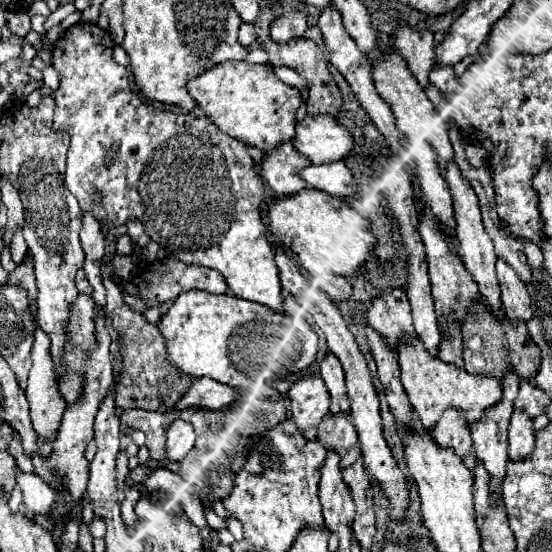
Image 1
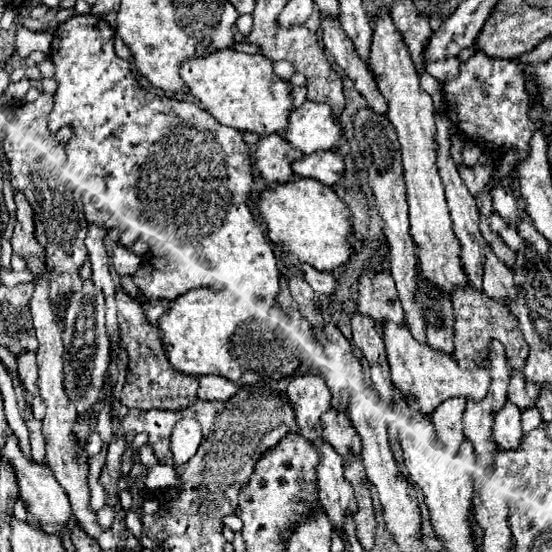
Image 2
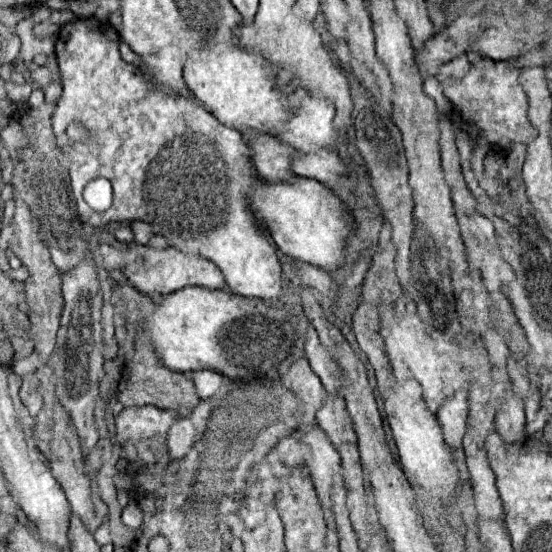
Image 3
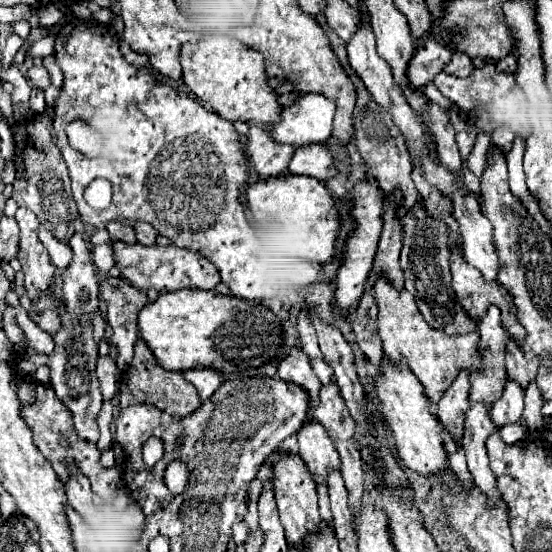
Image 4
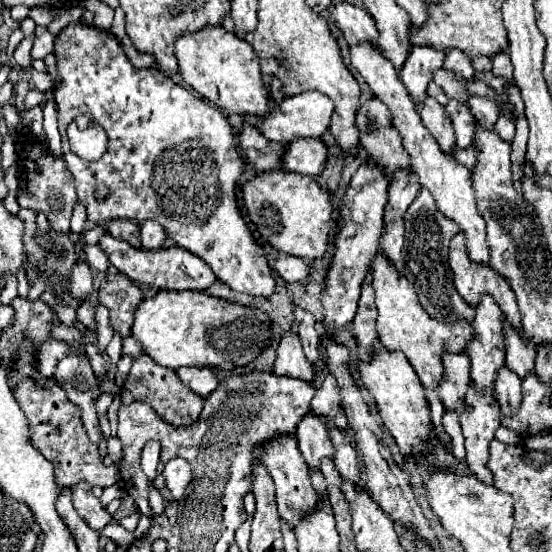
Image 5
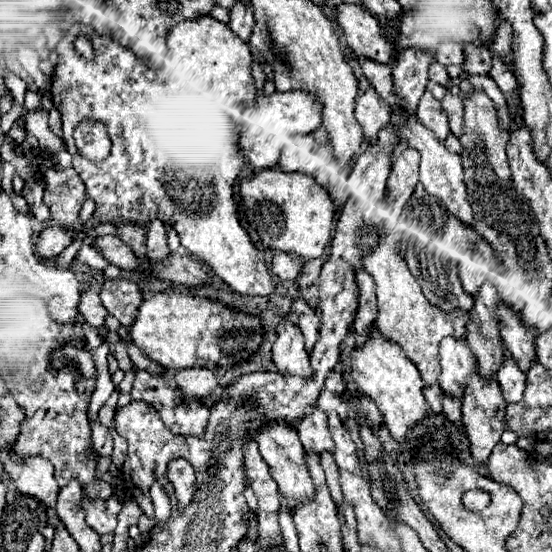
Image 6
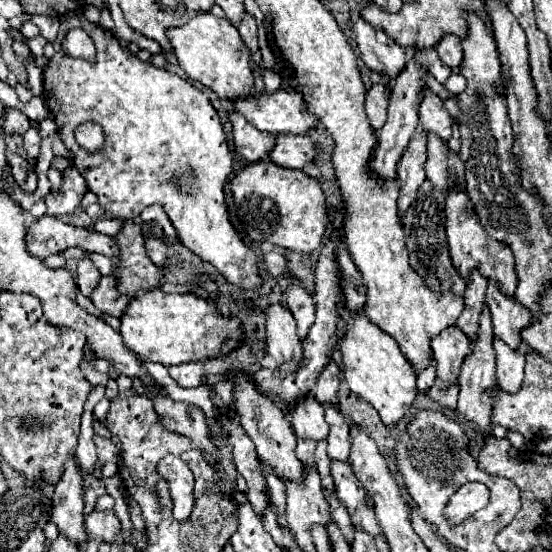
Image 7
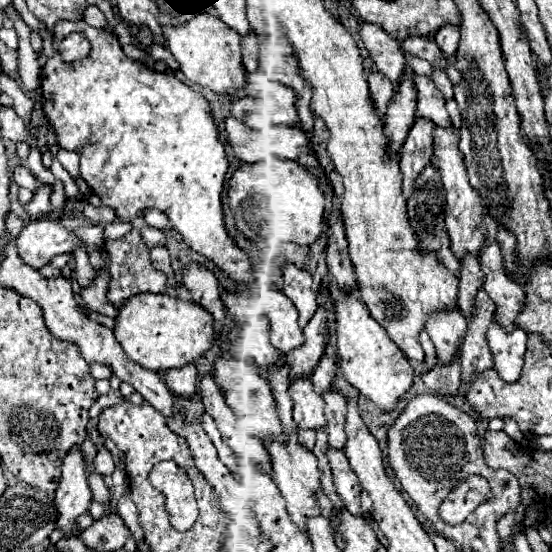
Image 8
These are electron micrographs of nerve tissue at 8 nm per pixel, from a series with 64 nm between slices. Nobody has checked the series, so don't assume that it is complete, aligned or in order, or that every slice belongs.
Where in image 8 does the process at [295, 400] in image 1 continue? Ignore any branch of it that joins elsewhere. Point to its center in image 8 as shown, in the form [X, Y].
[286, 335]

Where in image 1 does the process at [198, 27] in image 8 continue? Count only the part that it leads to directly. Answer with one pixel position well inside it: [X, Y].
[249, 102]

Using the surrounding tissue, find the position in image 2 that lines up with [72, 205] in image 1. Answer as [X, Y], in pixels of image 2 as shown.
[80, 203]

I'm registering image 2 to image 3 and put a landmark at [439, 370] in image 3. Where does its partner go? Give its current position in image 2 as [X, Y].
[435, 367]

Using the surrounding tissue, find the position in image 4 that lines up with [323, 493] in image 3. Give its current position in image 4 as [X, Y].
[323, 493]

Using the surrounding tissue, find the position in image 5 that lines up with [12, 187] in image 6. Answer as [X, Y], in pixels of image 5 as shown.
[8, 184]

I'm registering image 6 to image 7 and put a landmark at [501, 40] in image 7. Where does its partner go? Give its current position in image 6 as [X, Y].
[497, 37]

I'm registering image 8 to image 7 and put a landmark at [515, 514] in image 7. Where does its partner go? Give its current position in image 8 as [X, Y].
[515, 509]

